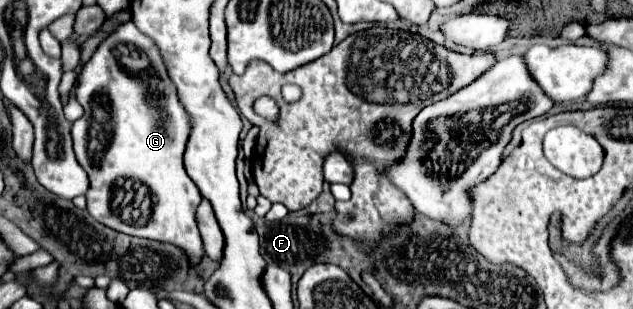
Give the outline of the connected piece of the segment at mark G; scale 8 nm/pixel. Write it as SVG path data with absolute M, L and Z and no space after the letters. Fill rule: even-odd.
M131 21L121 25L83 65L75 89L75 99L85 111L83 117L73 123L71 135L77 161L89 177L89 191L85 195L87 211L99 223L119 233L173 243L187 251L191 263L199 263L203 245L195 223L195 209L201 203L201 193L183 167L183 153L191 133L191 117L187 117L177 97L177 89L167 77L159 47L151 41L151 37L139 33ZM119 43L135 45L146 53L153 74L131 77L125 73L113 55ZM152 77L165 81L163 104L148 94L147 80ZM159 109L167 113L167 121L159 121ZM119 177L123 177L125 189L119 189L113 201L111 187Z

